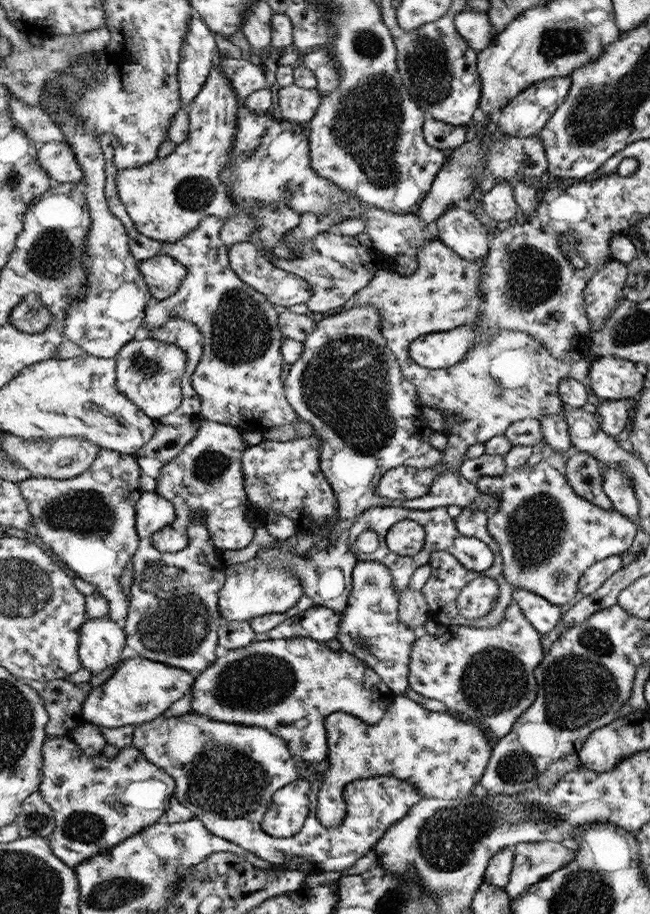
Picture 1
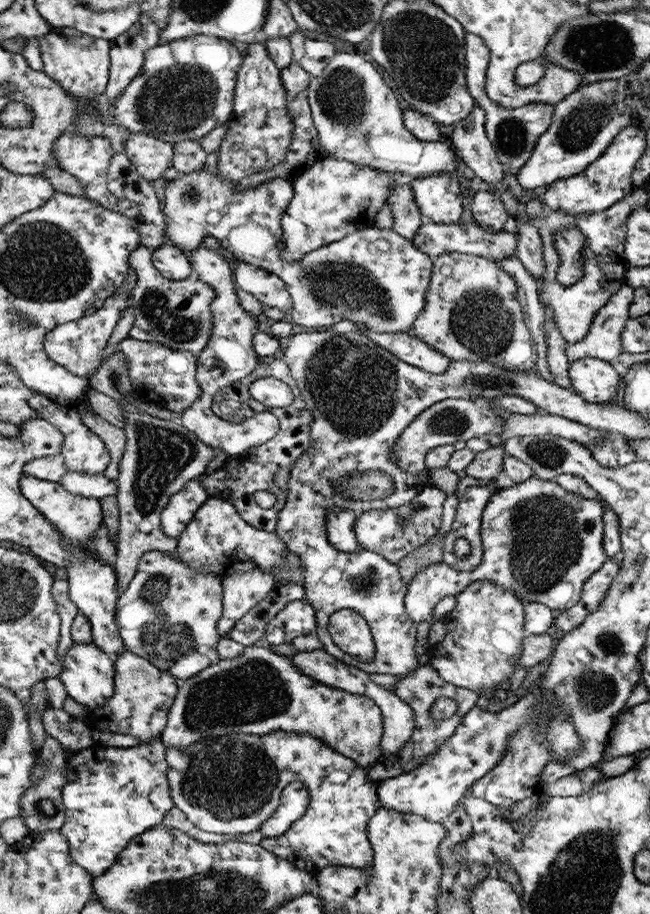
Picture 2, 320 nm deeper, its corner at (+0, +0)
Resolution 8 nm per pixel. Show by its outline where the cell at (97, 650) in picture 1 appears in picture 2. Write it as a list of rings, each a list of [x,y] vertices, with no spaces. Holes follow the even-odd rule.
[[[76,643],[74,648],[65,656],[65,672],[61,679],[66,684],[69,696],[88,708],[92,717],[95,716],[98,708],[106,706],[107,702],[114,698],[116,665],[113,659],[105,650],[102,650],[97,643]]]

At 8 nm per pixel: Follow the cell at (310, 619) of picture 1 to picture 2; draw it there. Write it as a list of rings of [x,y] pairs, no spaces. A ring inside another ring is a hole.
[[[305,599],[292,601],[282,608],[266,627],[264,638],[271,646],[291,643],[302,635],[314,633],[316,612]]]

